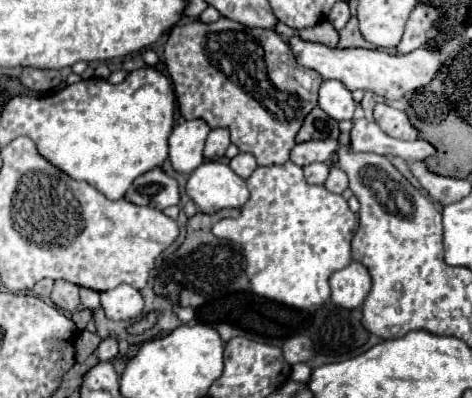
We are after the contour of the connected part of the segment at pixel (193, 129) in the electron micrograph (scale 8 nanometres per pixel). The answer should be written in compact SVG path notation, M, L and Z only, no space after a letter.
M201 119L183 121L173 129L167 139L169 161L177 173L191 173L203 163L203 145L209 135L209 127Z

